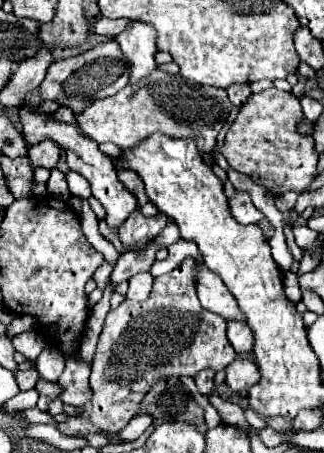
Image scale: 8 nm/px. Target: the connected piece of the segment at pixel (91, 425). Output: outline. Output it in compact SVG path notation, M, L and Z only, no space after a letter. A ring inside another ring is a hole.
M185 259L171 273L155 277L147 301L137 303L125 299L107 315L91 365L89 383L93 397L81 407L79 415L73 415L65 423L57 425L61 435L117 435L133 417L139 415L141 399L161 377L195 377L207 367L221 371L235 359L237 353L231 343L227 343L225 319L219 315L193 315L203 311L195 295L195 267L195 259Z

